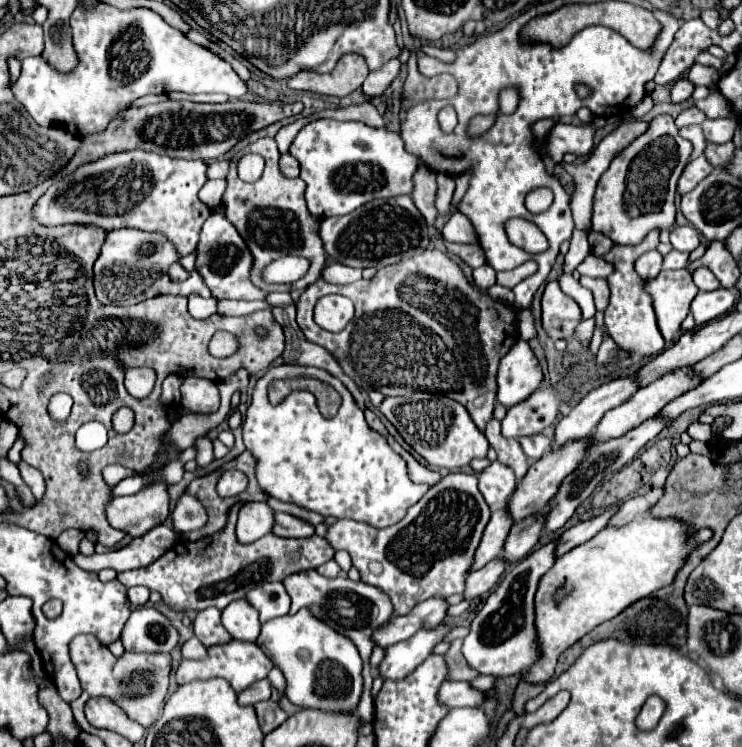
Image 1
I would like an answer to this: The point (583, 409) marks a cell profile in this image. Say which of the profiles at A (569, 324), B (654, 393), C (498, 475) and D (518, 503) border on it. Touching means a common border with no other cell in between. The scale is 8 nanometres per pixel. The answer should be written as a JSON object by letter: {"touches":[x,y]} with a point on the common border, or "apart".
{"A":"apart","B":{"touches":[611,409]},"C":"apart","D":{"touches":[566,443]}}

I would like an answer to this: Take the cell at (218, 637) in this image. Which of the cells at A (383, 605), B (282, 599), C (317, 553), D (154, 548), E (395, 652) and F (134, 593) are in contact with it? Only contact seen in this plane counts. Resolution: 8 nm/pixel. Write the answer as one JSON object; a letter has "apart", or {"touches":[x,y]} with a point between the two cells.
{"A":"apart","B":"apart","C":{"touches":[210,607]},"D":"apart","E":"apart","F":"apart"}

